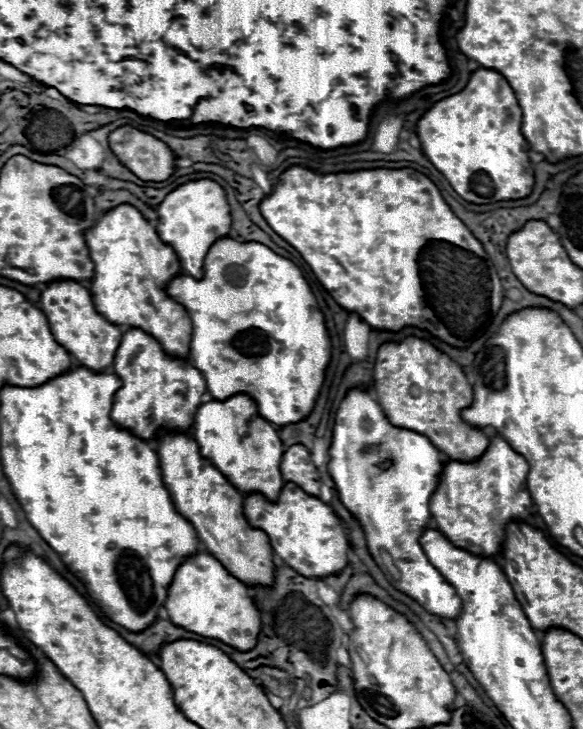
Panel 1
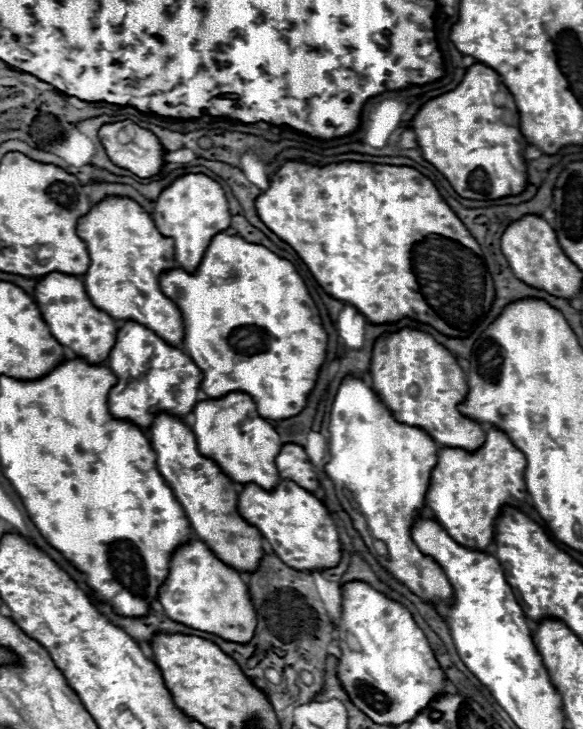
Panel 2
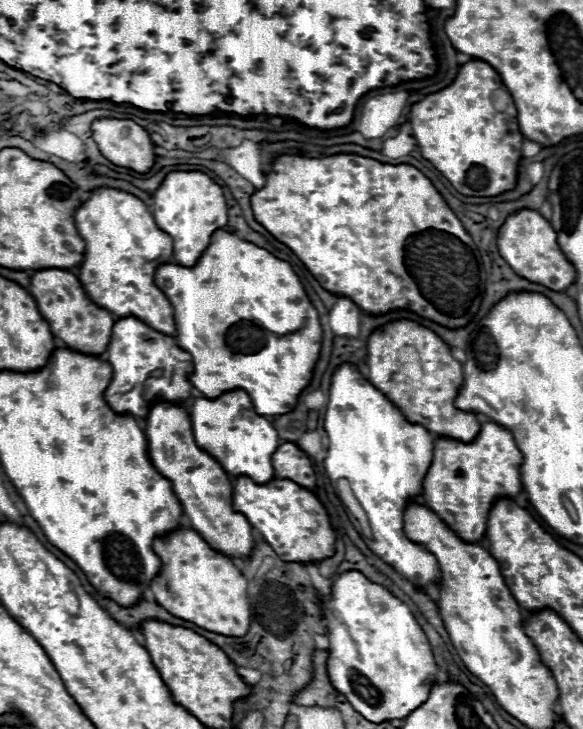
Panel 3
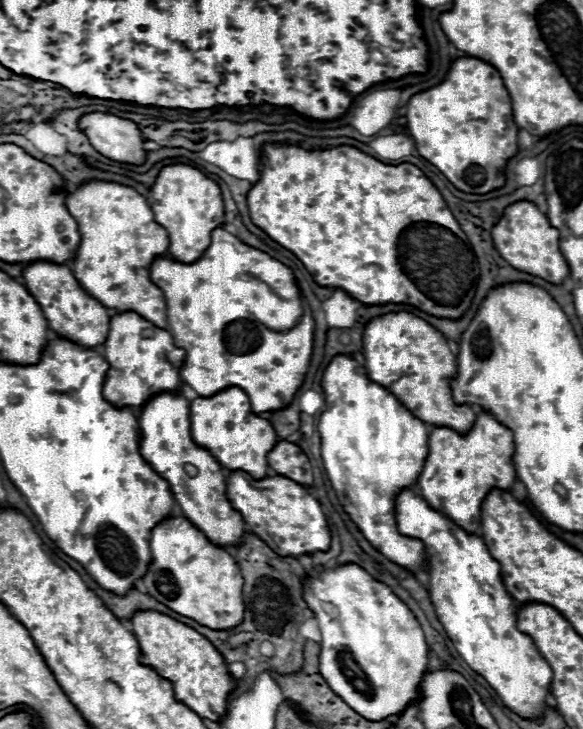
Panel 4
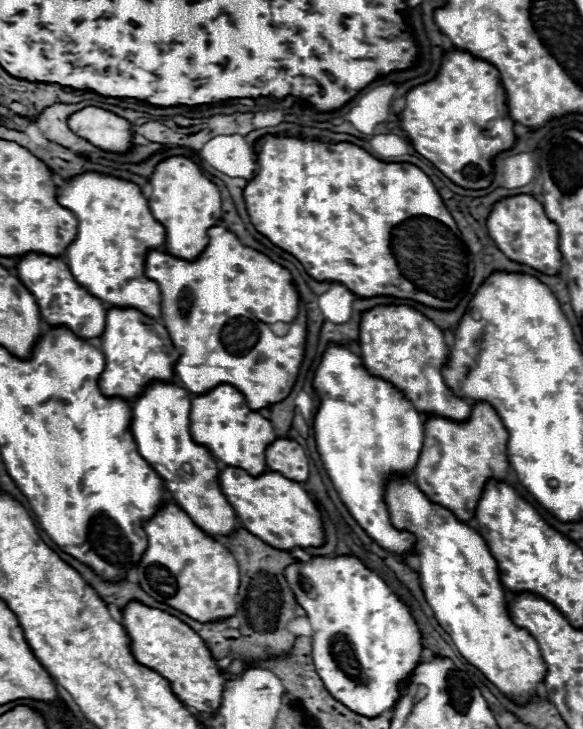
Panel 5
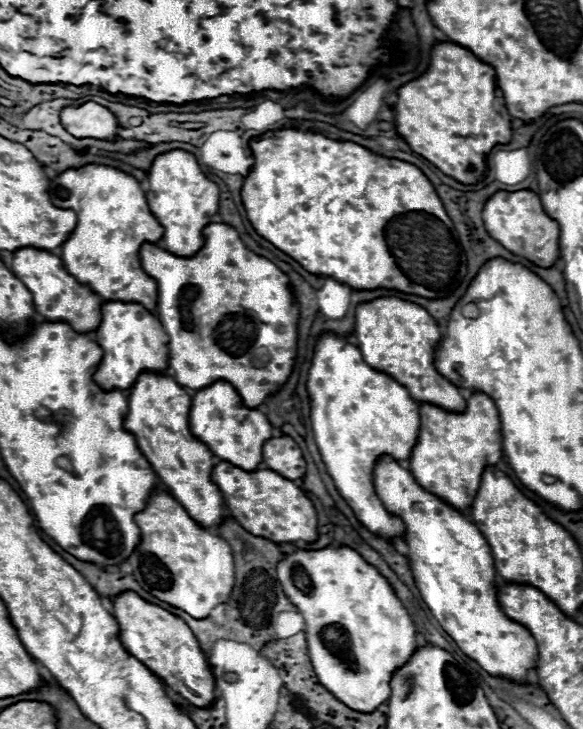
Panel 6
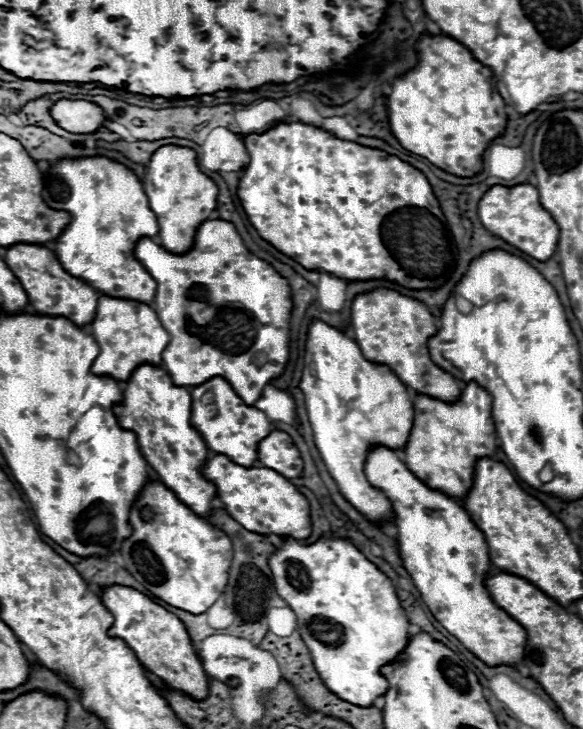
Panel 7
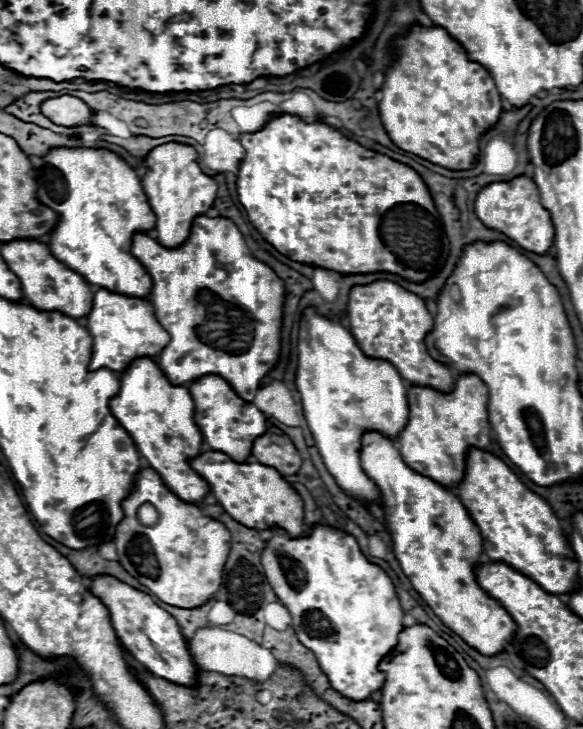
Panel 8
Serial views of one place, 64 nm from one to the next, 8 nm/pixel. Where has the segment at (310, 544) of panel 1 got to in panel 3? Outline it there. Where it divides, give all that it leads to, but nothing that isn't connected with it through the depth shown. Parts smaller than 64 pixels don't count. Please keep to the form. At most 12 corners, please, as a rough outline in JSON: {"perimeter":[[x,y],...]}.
{"perimeter":[[234,480],[234,510],[288,562],[322,562],[336,532],[292,480]]}

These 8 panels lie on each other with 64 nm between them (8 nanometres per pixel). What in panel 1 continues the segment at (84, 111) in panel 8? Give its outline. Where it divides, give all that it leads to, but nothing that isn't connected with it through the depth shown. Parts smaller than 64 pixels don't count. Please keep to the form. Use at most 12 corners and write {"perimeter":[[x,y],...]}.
{"perimeter":[[132,126],[110,134],[110,148],[146,182],[164,182],[176,154]]}

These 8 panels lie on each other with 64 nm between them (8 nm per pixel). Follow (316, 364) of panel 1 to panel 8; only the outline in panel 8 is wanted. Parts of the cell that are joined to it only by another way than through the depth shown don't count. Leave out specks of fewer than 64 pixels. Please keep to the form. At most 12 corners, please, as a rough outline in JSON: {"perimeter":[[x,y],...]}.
{"perimeter":[[228,218],[172,250],[134,234],[174,386],[252,402],[286,288]]}

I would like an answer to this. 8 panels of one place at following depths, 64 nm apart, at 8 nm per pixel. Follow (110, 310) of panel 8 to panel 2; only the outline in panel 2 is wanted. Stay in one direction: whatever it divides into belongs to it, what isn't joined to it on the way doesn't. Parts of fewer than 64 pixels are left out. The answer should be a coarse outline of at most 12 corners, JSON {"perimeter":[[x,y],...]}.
{"perimeter":[[142,324],[118,330],[110,414],[144,432],[184,420],[200,370]]}

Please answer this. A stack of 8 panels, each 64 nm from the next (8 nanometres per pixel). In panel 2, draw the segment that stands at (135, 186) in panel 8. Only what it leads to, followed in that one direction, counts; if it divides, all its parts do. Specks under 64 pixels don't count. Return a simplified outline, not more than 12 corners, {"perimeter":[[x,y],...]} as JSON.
{"perimeter":[[130,198],[78,222],[92,304],[174,348],[174,244]]}

